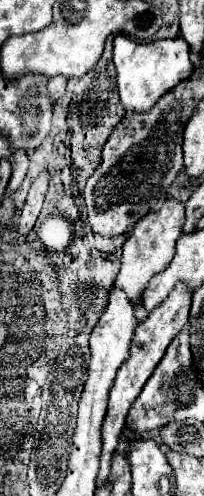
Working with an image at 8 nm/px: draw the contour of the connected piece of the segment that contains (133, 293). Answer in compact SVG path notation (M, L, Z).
M170 197L162 203L158 211L148 211L148 215L144 215L144 219L140 219L140 223L136 223L136 227L132 227L132 231L128 233L128 239L124 243L124 253L122 253L122 267L114 287L124 289L126 295L136 303L138 321L146 319L146 311L140 303L140 295L144 287L148 287L152 275L164 271L164 267L168 267L168 263L172 261L174 245L182 235L182 225L184 225L184 203Z

